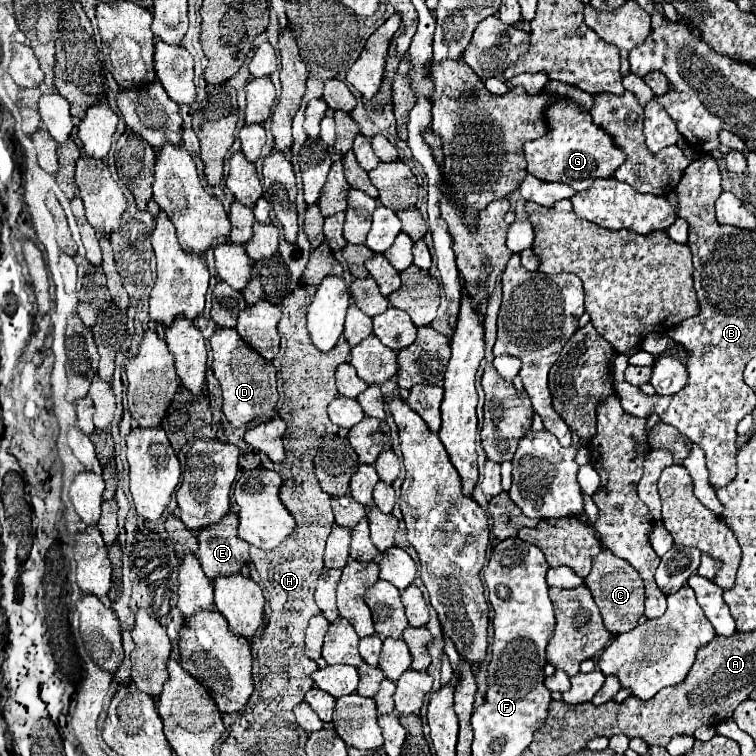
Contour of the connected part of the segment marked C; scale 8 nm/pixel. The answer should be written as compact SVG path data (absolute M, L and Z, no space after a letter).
M610 550L600 552L594 558L590 574L586 576L586 586L590 588L594 602L598 604L598 608L602 612L604 626L612 634L628 632L638 624L638 618L644 614L644 582L640 578L640 574L634 570L634 566L630 566L626 560L618 558Z

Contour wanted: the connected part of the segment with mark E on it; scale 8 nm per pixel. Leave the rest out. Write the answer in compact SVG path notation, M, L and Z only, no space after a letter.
M234 502L230 514L222 518L222 522L208 526L198 534L198 544L198 560L210 582L218 576L242 572L250 560L250 544L238 538L238 510L234 510Z

